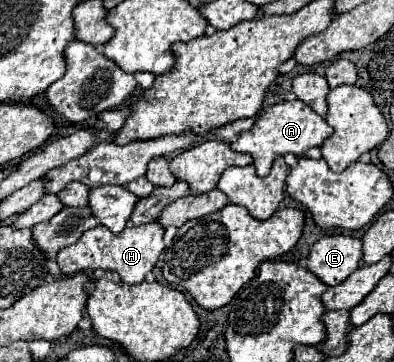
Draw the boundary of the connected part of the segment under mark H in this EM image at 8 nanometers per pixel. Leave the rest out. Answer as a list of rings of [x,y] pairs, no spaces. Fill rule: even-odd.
[[[148,223],[148,225],[128,225],[120,235],[114,235],[106,227],[98,225],[90,231],[86,231],[74,245],[64,247],[58,255],[56,261],[60,265],[62,275],[74,275],[78,271],[94,271],[94,269],[104,269],[104,271],[114,271],[120,275],[120,279],[128,285],[142,283],[146,273],[154,269],[154,263],[158,261],[160,253],[164,251],[164,241],[162,241],[164,229],[158,223]]]

